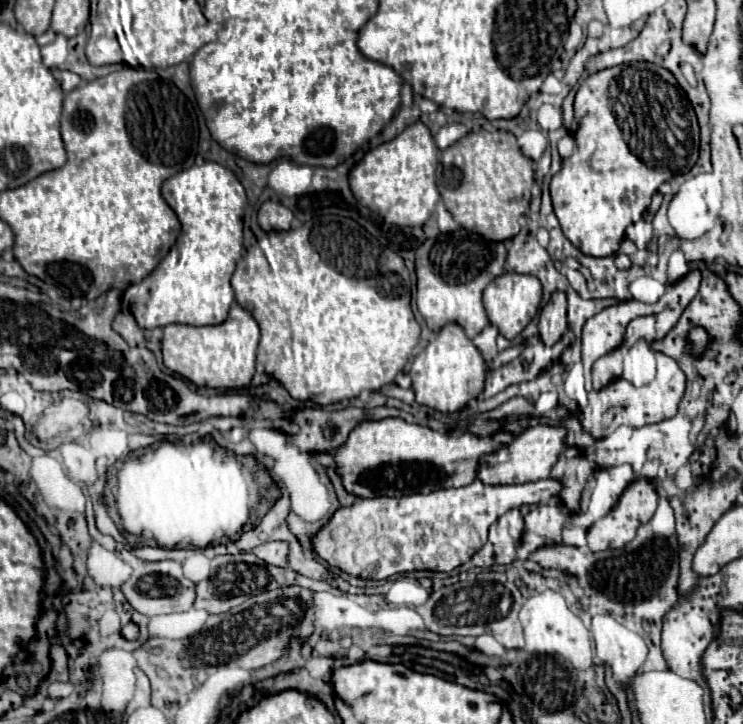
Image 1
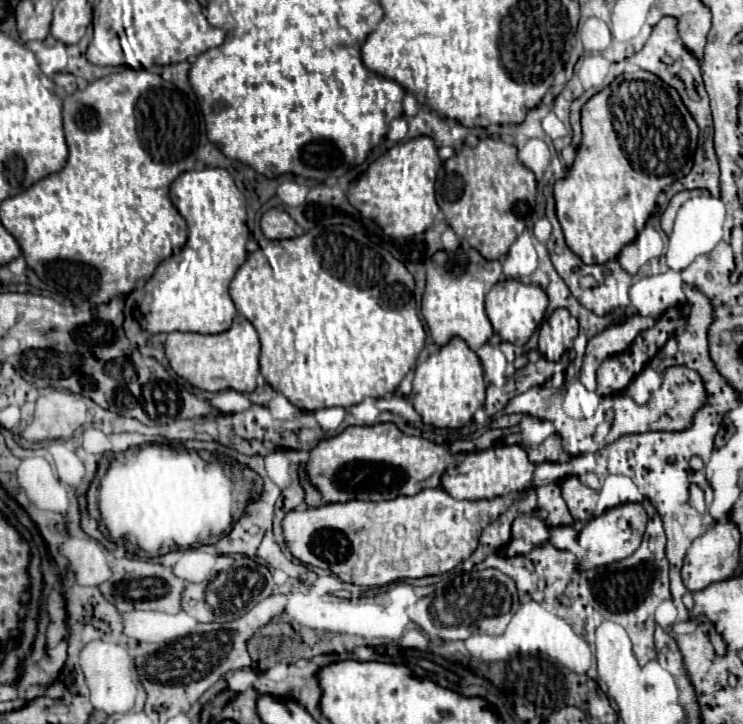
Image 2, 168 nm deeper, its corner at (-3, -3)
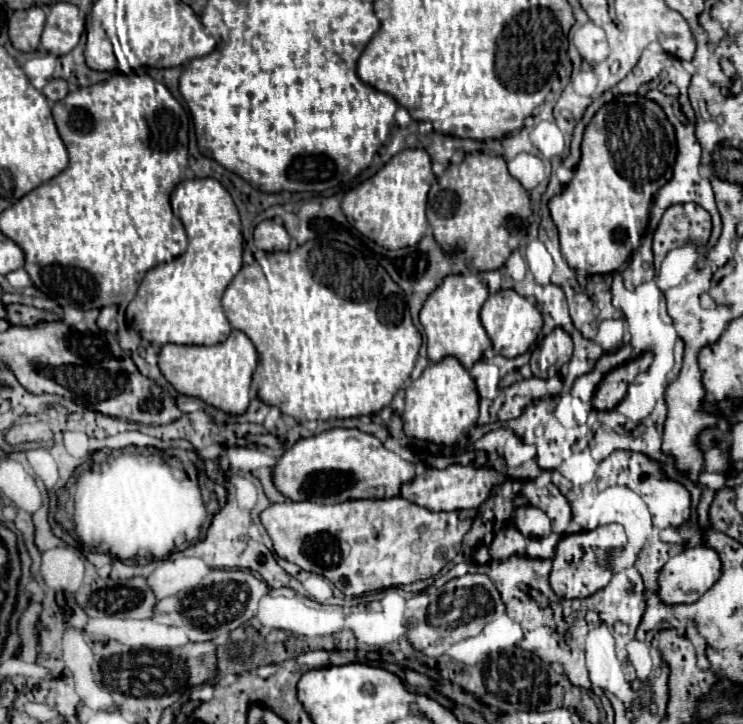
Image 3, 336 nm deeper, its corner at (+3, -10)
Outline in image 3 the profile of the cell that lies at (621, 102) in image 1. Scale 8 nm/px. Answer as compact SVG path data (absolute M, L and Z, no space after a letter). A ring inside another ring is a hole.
M620 96L596 112L584 132L582 160L574 170L574 180L548 204L570 268L604 276L628 262L646 230L654 192L670 180L674 160L674 128L654 102Z

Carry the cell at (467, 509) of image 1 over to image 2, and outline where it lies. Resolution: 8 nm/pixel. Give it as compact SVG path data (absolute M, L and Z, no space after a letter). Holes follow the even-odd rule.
M424 489L412 497L396 497L392 501L348 501L348 503L330 503L318 509L306 507L292 511L284 517L282 529L288 543L288 549L296 559L312 567L328 569L338 575L342 581L354 585L388 585L408 577L428 577L442 575L466 561L478 547L480 533L498 519L512 503L516 495L504 495L494 499L454 499L444 489Z

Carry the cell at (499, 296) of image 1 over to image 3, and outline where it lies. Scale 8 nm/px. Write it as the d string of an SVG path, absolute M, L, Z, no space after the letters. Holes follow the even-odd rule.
M500 290L484 302L482 308L482 324L492 340L494 352L504 358L516 358L530 350L530 346L538 340L538 334L542 330L542 314L534 304L530 304L524 296L516 294L514 290Z

